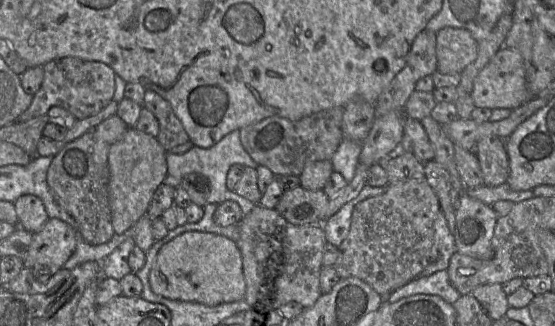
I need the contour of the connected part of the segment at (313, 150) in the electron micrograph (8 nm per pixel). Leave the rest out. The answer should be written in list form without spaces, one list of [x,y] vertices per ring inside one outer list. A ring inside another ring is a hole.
[[[345,106],[322,110],[299,120],[272,116],[239,130],[243,148],[258,164],[269,168],[276,176],[299,176],[306,164],[331,161],[344,140],[342,119]]]

